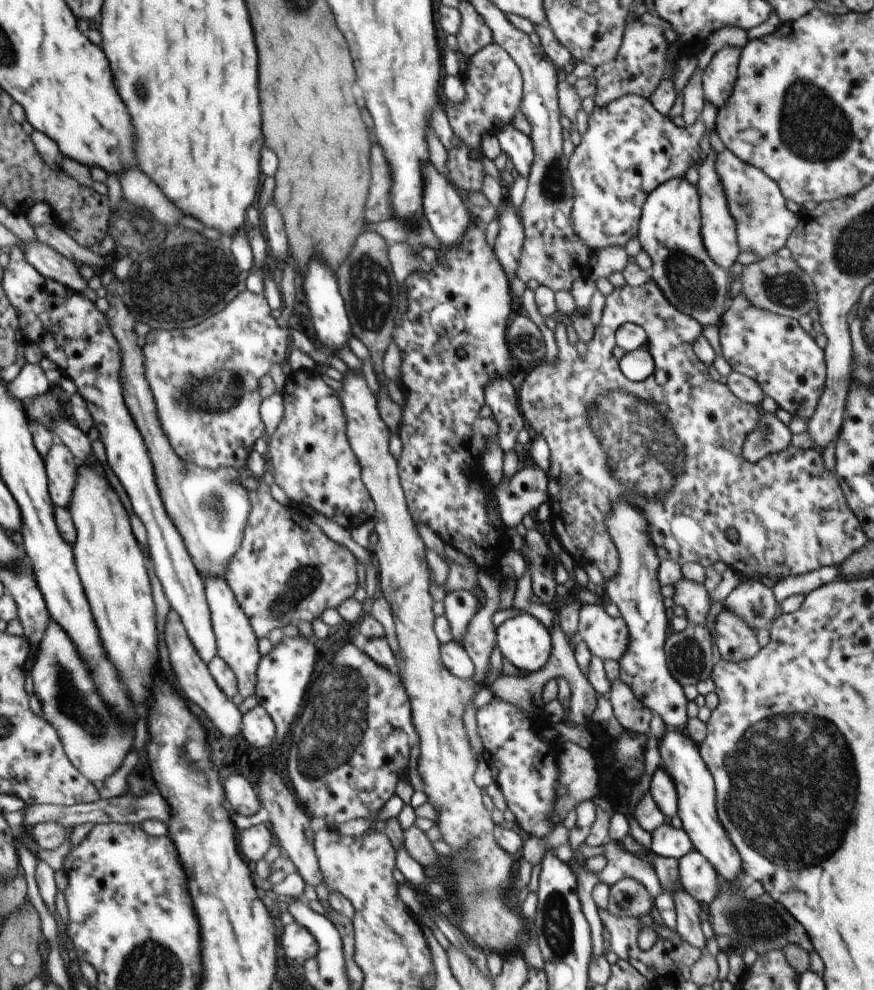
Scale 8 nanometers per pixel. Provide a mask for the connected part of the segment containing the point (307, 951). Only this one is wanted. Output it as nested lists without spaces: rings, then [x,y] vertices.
[[[296,921],[284,927],[280,944],[282,944],[288,959],[291,958],[299,962],[316,957],[319,951],[316,937],[305,926]]]

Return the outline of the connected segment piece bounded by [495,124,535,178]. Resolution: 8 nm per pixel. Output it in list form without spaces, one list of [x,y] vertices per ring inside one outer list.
[[[511,124],[502,127],[495,137],[499,140],[501,149],[512,159],[515,175],[528,178],[535,155],[531,138]]]

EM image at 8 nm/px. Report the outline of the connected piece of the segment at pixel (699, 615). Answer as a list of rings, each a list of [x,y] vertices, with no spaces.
[[[682,577],[675,585],[673,600],[682,606],[687,614],[687,620],[696,625],[704,625],[710,610],[709,592],[704,583],[694,582]]]

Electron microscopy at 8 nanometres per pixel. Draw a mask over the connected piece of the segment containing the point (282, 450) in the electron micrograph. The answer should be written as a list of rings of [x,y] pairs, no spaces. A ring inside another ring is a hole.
[[[316,370],[294,371],[287,375],[283,389],[284,414],[276,432],[267,440],[267,452],[273,466],[275,483],[284,490],[291,505],[295,502],[305,508],[324,514],[349,530],[373,518],[375,504],[361,479],[361,464],[350,446],[346,431],[347,420],[341,398]]]

